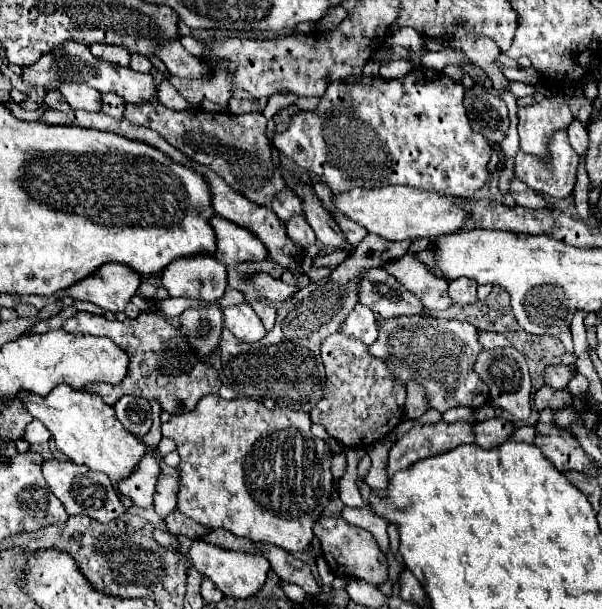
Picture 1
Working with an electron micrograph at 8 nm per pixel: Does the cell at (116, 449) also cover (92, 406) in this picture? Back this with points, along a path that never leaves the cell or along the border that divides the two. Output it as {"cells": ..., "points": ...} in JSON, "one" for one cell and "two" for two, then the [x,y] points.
{"cells":"one","points":[[99,431]]}

